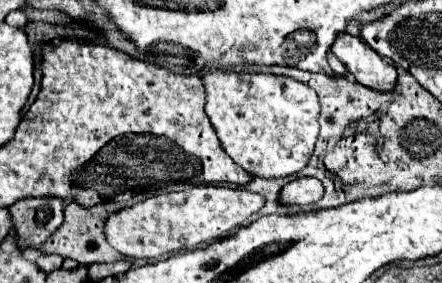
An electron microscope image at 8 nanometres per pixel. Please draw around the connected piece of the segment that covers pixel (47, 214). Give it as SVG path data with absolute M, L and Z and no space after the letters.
M24 198L12 204L10 218L20 250L40 248L62 224L64 202L60 198Z

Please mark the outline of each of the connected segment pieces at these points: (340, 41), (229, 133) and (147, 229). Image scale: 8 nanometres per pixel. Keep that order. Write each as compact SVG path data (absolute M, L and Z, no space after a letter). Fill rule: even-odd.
M350 34L336 36L332 44L334 56L346 66L348 74L354 76L356 82L386 92L392 90L396 84L396 66L386 64L368 44L364 44L360 38Z
M212 70L204 74L204 88L206 88L206 114L210 118L212 128L216 130L220 138L220 146L224 152L238 166L242 166L250 176L258 178L282 178L282 176L292 176L292 168L296 168L296 174L308 164L314 142L318 138L318 116L320 116L320 104L318 96L312 88L306 84L288 78L288 76L274 76L268 72L234 72L234 70ZM270 168L288 168L284 172L270 172Z
M178 182L160 188L160 196L152 196L130 208L112 214L106 220L108 242L128 258L158 258L162 254L184 250L198 250L228 236L236 226L256 214L265 200L257 193L246 189L204 184L193 185ZM172 191L184 192L172 192Z

